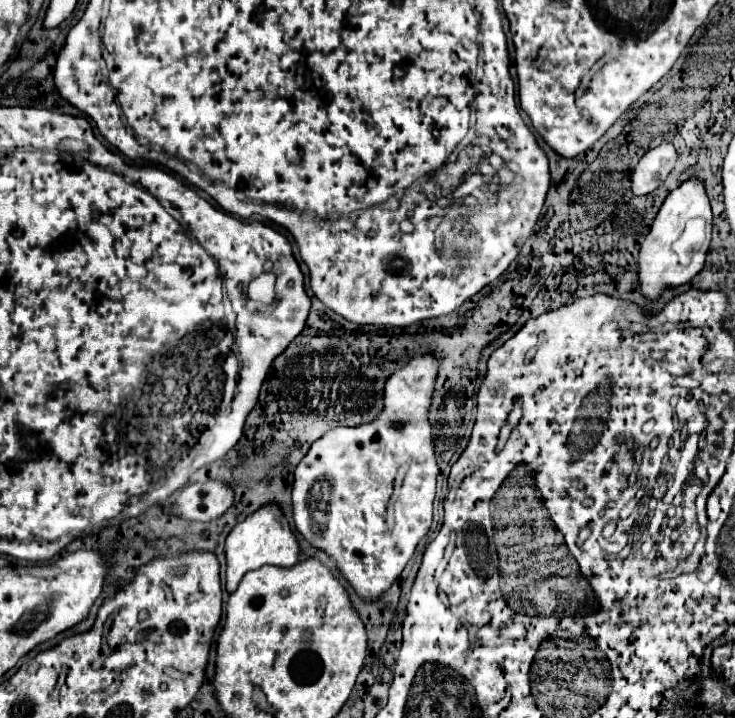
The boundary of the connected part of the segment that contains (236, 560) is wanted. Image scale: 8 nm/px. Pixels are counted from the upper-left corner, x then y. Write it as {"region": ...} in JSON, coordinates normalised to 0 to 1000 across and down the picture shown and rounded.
{"region":[[[376,699],[362,702],[343,713],[332,727],[321,730],[307,749],[307,819],[310,825],[318,825],[337,794],[348,794],[359,786],[400,788],[405,783],[405,774],[408,760],[384,708]]]}

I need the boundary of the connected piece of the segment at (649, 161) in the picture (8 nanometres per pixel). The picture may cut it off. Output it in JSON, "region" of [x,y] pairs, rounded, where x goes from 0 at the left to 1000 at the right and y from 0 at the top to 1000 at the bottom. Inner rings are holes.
{"region":[[[901,198],[895,206],[882,209],[860,240],[860,267],[865,273],[890,267],[920,228],[922,212],[914,198]]]}

